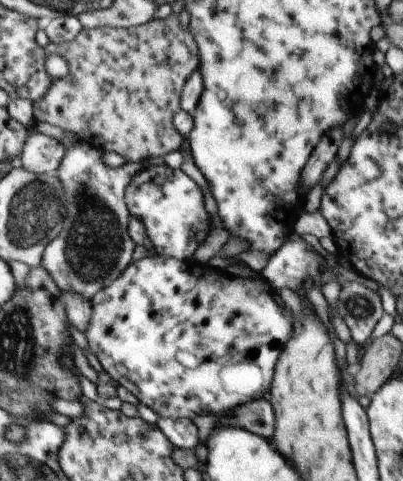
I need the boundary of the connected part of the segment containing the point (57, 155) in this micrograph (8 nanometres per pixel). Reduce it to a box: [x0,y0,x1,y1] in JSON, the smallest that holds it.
[18,132,65,174]

